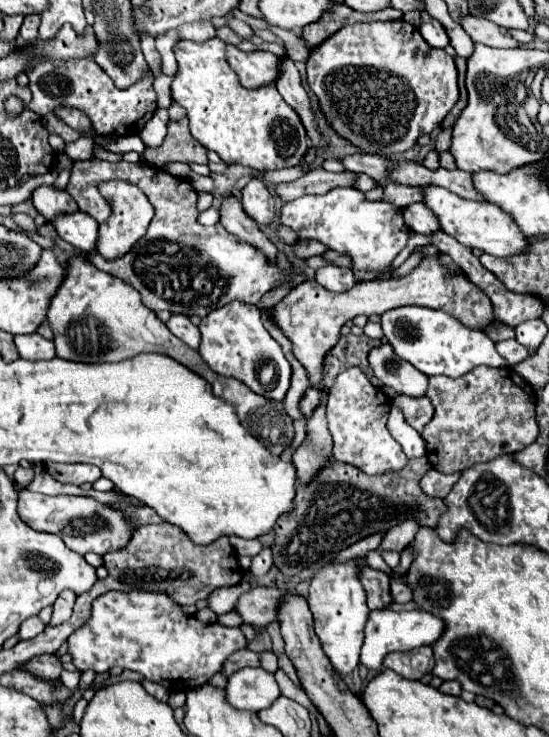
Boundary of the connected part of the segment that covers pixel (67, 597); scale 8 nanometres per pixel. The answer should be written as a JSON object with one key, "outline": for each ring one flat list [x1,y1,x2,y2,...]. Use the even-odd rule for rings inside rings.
{"outline":[[65,589,61,591,61,595,57,597,55,605,53,605,53,619,51,619,51,625,59,625,63,621,67,621,71,617,71,611,73,611,73,603,75,603,75,593]]}

